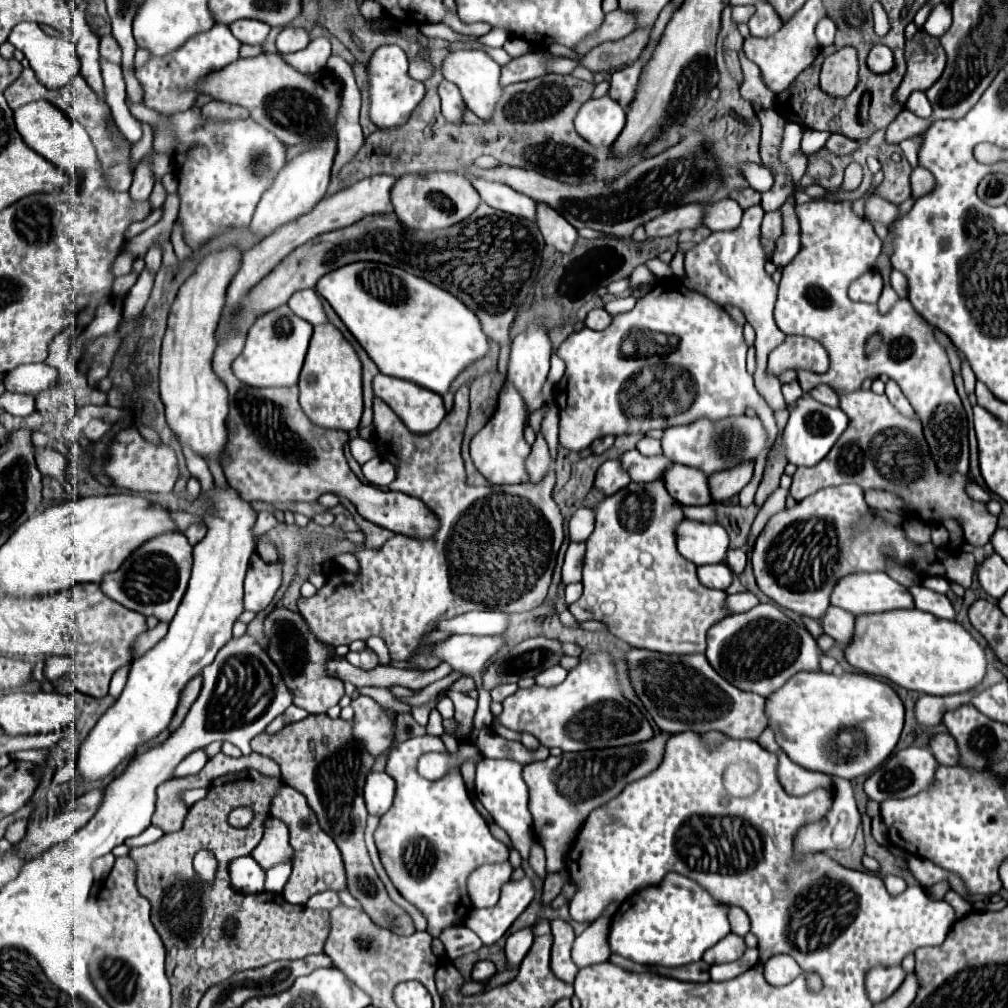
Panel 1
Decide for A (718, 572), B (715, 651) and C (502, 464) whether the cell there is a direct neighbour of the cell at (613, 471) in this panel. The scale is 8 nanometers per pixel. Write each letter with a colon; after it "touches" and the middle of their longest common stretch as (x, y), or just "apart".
A: apart
B: apart
C: apart

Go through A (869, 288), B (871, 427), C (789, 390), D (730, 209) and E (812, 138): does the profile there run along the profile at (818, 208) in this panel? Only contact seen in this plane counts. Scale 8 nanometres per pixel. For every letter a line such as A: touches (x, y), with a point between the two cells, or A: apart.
A: touches (856, 300)
B: touches (931, 452)
C: touches (800, 385)
D: apart
E: apart

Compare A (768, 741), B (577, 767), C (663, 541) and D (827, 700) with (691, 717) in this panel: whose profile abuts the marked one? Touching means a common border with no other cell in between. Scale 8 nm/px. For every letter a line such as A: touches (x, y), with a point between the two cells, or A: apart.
A: touches (760, 732)
B: touches (665, 730)
C: touches (667, 653)
D: touches (766, 712)

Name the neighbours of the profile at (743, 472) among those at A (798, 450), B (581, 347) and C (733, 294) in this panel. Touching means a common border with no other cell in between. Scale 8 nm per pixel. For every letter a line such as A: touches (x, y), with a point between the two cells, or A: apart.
A: apart
B: touches (750, 479)
C: apart

